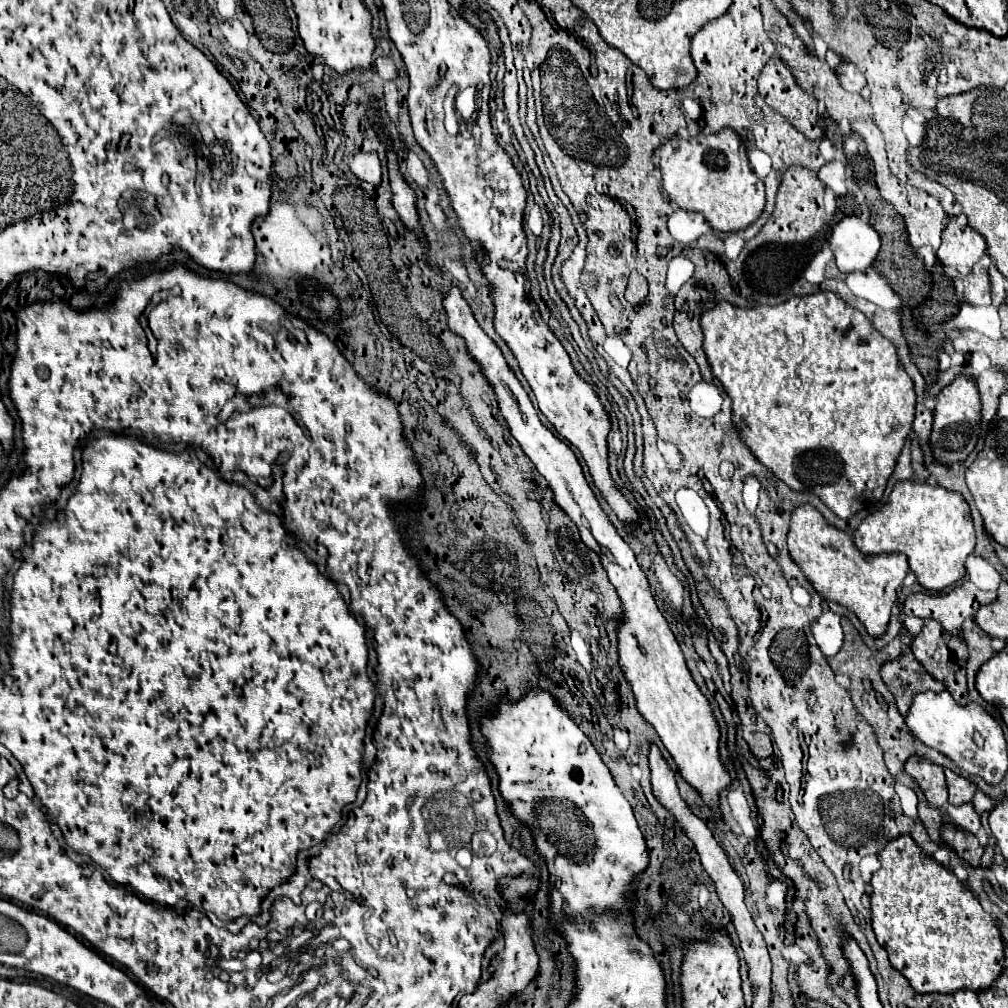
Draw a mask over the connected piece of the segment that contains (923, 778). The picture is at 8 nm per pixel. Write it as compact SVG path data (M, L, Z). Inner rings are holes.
M915 755L907 759L905 769L921 785L927 801L933 807L941 807L947 801L947 781L945 781L945 773L941 765Z

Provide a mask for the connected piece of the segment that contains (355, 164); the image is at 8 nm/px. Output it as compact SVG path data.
M367 153L367 155L356 154L353 161L349 163L350 172L357 175L359 179L379 185L383 171L381 171L381 161L375 153Z

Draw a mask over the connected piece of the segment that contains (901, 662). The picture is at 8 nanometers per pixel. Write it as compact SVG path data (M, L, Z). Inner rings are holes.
M903 653L901 657L887 661L881 667L881 677L889 691L895 697L895 703L899 707L901 715L907 715L911 707L913 695L921 691L943 691L943 683L933 679L925 667L913 657L913 653ZM939 687L939 689L935 689Z

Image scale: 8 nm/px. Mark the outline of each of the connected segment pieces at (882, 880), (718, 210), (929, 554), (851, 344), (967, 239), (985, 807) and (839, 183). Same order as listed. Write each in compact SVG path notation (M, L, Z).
M901 835L887 843L879 853L881 869L873 873L871 885L871 911L873 931L877 941L889 953L891 965L911 983L917 993L955 993L959 989L983 991L987 989L1005 967L1005 943L993 917L981 907L979 899L953 875L911 839Z
M725 127L719 133L711 133L711 135L697 135L697 137L675 135L673 139L663 143L655 151L655 161L663 173L663 189L669 193L669 199L685 211L701 213L715 231L727 233L727 231L745 229L763 213L765 185L753 173L753 169L749 165L747 147L745 147L743 139L739 139L739 135L735 135L735 131L731 131L729 127Z
M915 479L899 481L889 495L889 503L885 503L879 511L867 515L857 527L853 537L855 537L855 545L867 555L905 553L911 571L917 575L917 581L931 591L941 591L953 585L955 581L963 579L965 559L975 549L975 529L973 529L971 509L963 499L963 495L959 495L957 491L943 489L941 485L929 485L925 481L915 481Z
M819 291L819 293L811 293L811 295L803 295L803 297L793 297L781 305L773 305L773 307L759 305L753 309L743 309L743 307L735 307L727 301L721 301L713 309L703 313L701 327L703 327L703 335L705 335L703 349L707 353L709 365L733 401L733 423L741 429L743 441L765 467L769 467L791 489L817 493L825 501L825 505L829 509L833 509L841 519L855 515L857 511L865 509L867 505L871 505L883 497L887 479L891 477L897 457L901 453L901 447L913 427L915 391L913 391L913 379L903 369L903 363L897 355L895 345L889 339L885 339L861 311L847 305L839 295L833 295L831 291Z
M961 213L943 229L943 243L937 257L943 265L953 265L959 273L967 275L971 273L971 267L985 255L985 251L985 239L967 225L967 217Z
M977 789L975 797L973 797L973 803L975 803L975 811L983 813L983 811L991 811L995 807L995 801L989 799L981 789Z
M831 161L827 165L823 165L817 171L817 177L831 187L837 195L845 195L847 193L847 185L845 185L845 165L841 161Z

